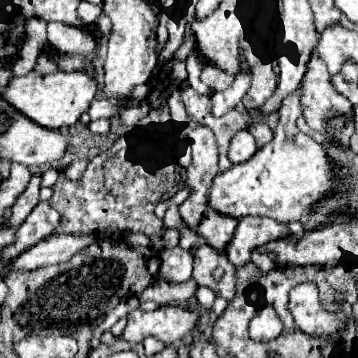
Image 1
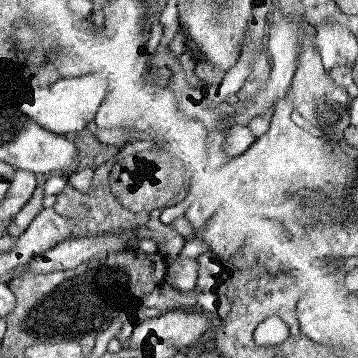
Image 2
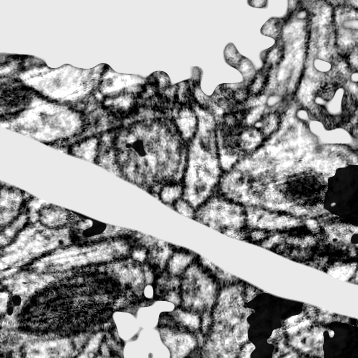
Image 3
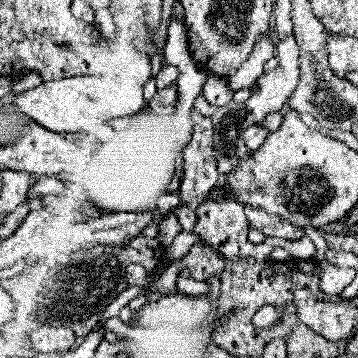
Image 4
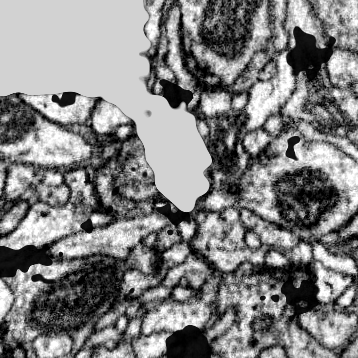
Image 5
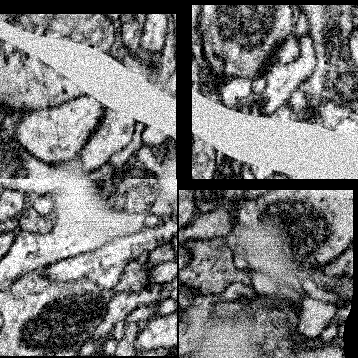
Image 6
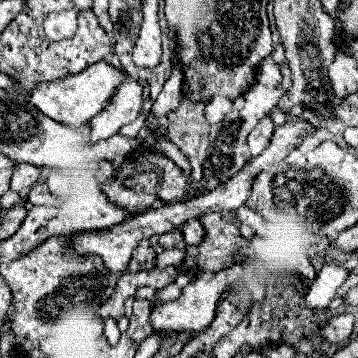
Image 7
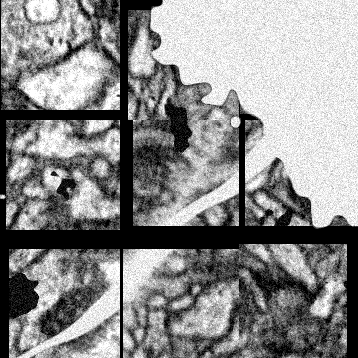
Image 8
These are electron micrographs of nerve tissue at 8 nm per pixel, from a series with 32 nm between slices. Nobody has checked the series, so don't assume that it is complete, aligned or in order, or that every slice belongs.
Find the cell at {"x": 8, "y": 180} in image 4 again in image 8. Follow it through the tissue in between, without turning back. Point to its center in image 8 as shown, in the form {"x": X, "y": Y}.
{"x": 23, "y": 166}

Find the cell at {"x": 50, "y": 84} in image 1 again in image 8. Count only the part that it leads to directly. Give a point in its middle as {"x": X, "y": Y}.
{"x": 65, "y": 90}

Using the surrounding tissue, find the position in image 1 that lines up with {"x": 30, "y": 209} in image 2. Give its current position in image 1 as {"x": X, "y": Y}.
{"x": 24, "y": 202}

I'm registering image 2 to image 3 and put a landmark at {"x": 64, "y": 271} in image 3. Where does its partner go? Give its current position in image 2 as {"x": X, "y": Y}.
{"x": 73, "y": 268}

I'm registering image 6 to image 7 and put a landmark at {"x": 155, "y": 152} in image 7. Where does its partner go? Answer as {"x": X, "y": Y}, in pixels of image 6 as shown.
{"x": 147, "y": 178}

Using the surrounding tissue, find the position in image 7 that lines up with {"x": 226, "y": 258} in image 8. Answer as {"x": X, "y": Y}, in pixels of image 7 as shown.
{"x": 213, "y": 252}

